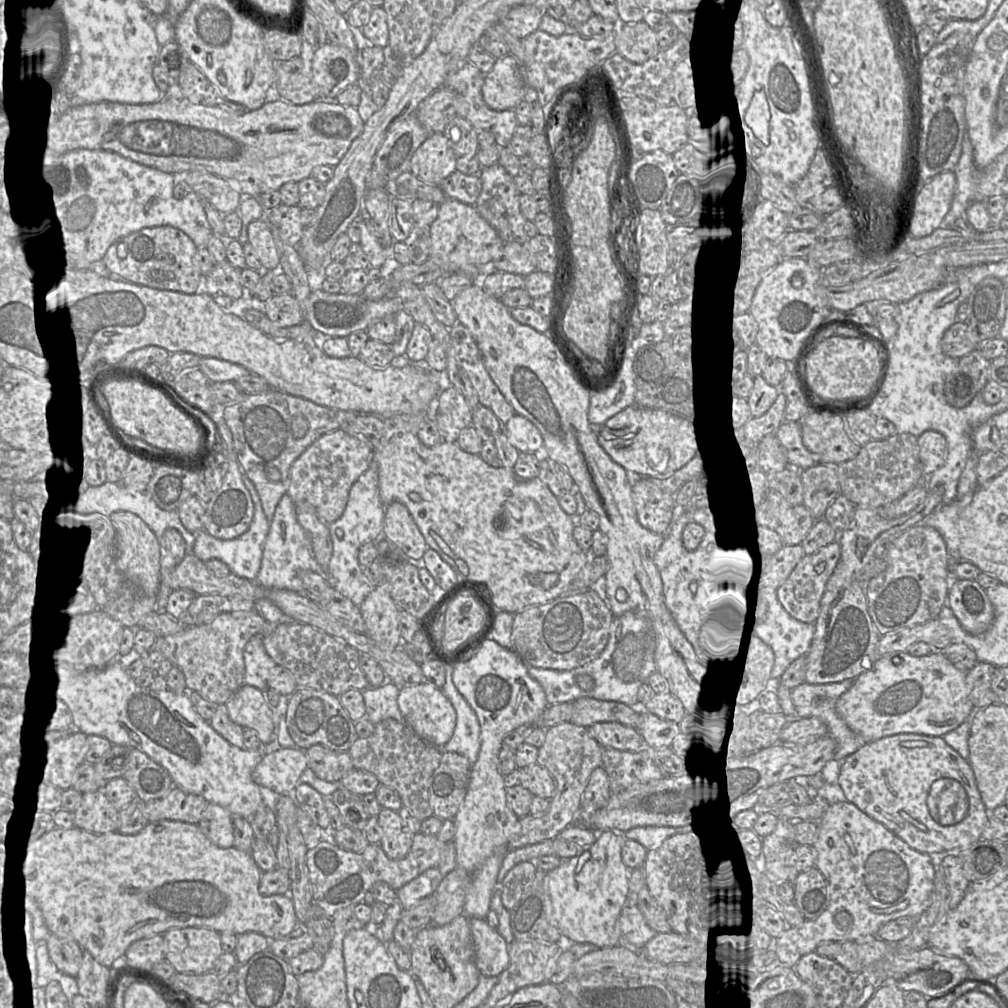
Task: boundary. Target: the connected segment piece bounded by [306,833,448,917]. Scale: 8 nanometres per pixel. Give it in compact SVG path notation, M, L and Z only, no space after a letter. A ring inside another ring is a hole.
M417 833L409 853L402 859L393 860L378 844L369 845L364 851L355 853L337 844L321 841L306 853L314 901L327 916L332 917L340 909L364 903L367 893L376 883L386 883L397 891L426 870L437 867L446 843L436 835Z

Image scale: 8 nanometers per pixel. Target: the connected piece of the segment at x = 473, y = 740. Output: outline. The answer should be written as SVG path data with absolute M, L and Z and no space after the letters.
M447 666L446 678L443 678L443 682L440 686L436 686L442 690L452 703L456 711L456 726L451 739L444 745L435 747L444 751L456 752L464 755L473 764L477 760L480 750L480 724L473 709L453 684L451 680L451 671L452 666Z

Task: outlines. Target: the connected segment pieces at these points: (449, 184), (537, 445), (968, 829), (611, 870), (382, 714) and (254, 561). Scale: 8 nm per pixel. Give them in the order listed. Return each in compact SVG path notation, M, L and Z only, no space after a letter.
M455 171L444 179L439 187L449 199L474 205L481 193L482 182L479 175L464 175Z
M517 413L504 424L504 433L509 443L520 452L535 454L543 448L543 437L539 429Z
M903 733L863 742L856 752L841 761L837 784L846 801L856 805L921 853L957 853L980 841L991 819L981 799L970 763L951 748L943 736Z
M599 830L600 835L597 840L588 847L583 847L583 851L574 857L564 859L560 866L546 872L545 885L552 902L552 925L559 929L564 937L571 942L591 943L599 948L617 946L622 941L622 932L620 928L620 917L622 909L626 903L629 892L629 878L631 875L631 868L627 867L621 857L621 851L624 843L628 840L622 833L612 832L610 830Z
M389 681L380 687L370 687L362 690L366 706L366 718L374 724L388 718L402 720L397 703L400 689L401 686Z
M258 509L253 514L247 531L233 539L219 539L205 531L201 531L194 537L191 551L188 553L194 554L204 562L209 559L220 560L229 567L232 574L248 580L255 580L261 567L263 545L269 531L271 519L265 516L262 509Z

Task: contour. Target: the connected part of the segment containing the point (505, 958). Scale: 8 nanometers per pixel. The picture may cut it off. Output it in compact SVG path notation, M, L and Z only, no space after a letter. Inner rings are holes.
M470 918L475 963L481 976L499 976L509 965L509 943L484 919Z

